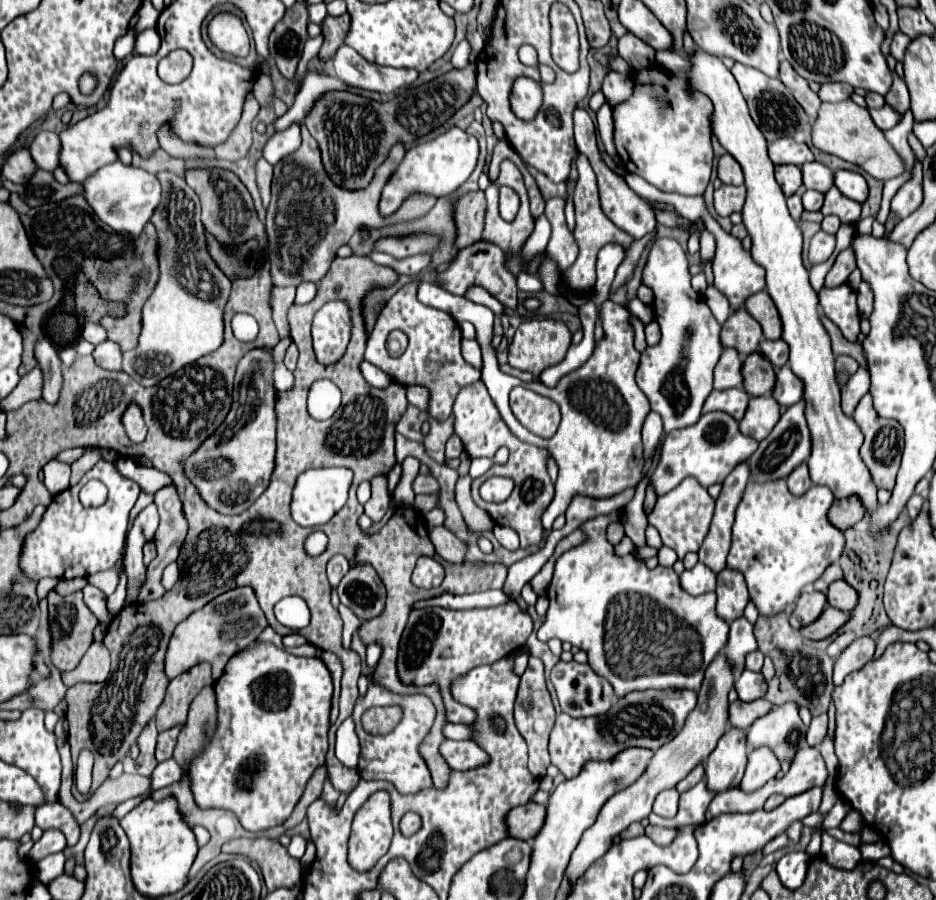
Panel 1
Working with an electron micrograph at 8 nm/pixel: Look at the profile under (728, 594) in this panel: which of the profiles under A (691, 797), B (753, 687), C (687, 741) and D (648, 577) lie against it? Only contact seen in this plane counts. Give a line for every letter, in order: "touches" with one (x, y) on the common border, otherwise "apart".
A: apart
B: apart
C: apart
D: touches (716, 611)

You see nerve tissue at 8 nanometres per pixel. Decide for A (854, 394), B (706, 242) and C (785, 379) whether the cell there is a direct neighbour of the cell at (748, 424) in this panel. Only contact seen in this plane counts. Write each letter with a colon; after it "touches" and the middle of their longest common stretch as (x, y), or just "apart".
A: apart
B: apart
C: touches (775, 400)

